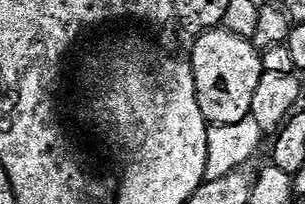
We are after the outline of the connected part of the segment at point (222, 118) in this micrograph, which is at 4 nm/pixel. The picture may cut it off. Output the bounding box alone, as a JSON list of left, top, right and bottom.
[192,27,263,126]

